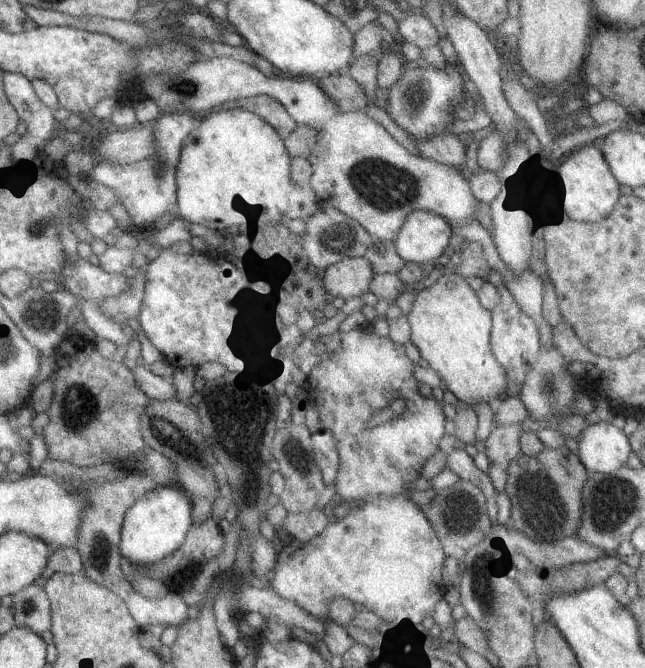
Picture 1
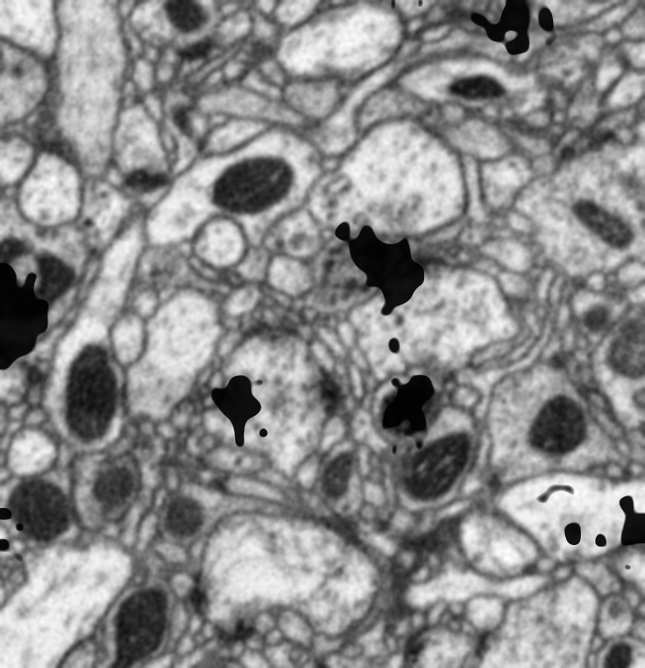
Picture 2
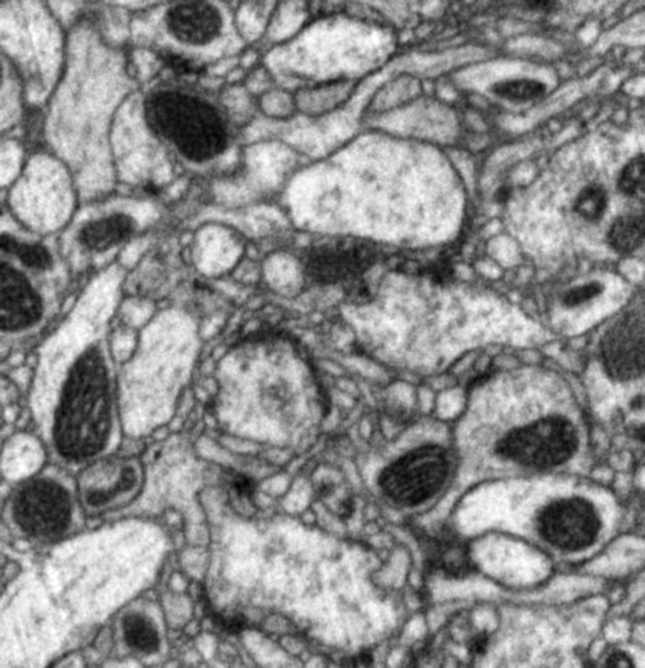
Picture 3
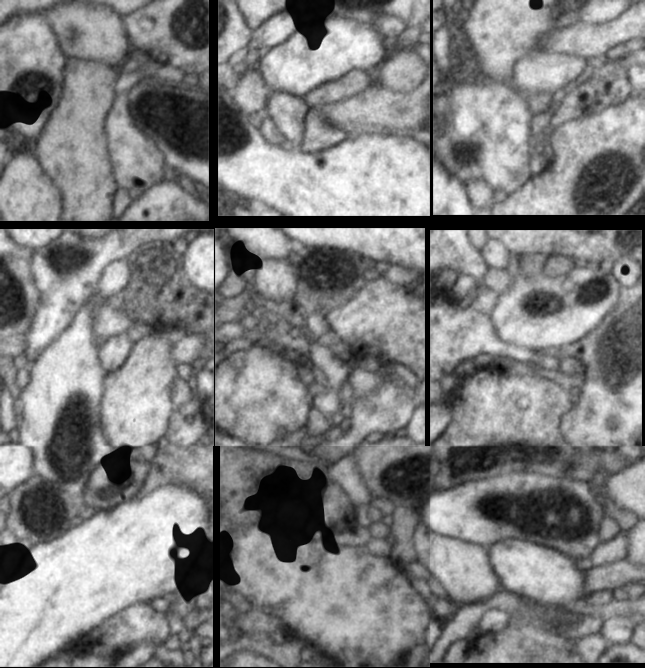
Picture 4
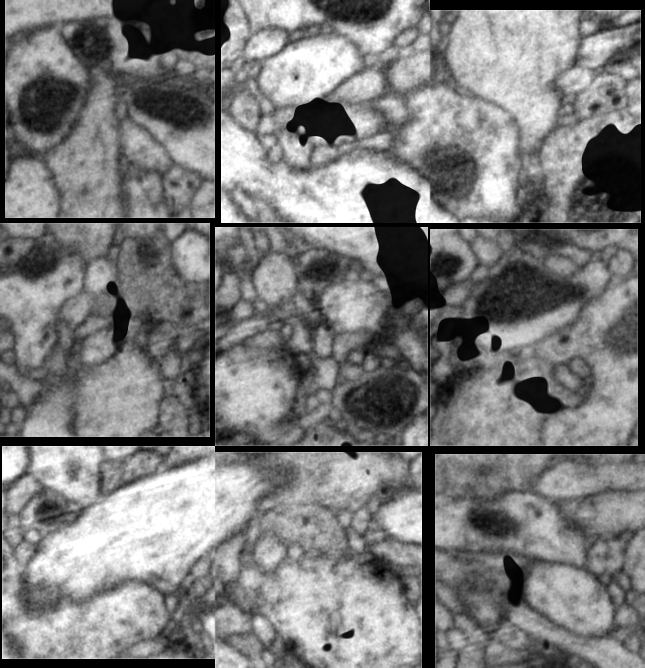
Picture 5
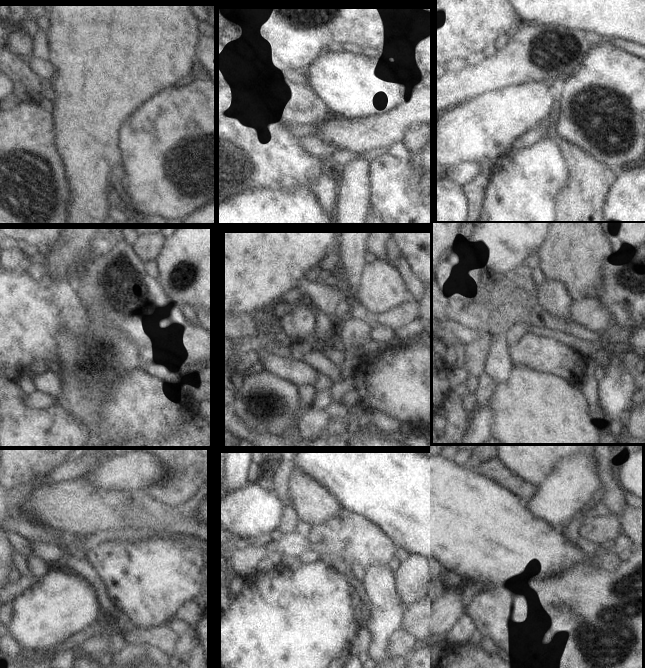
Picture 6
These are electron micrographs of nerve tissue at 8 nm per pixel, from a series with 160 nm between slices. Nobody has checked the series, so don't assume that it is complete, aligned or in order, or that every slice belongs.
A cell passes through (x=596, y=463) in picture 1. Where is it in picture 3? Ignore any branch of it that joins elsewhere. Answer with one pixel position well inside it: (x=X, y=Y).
(x=24, y=455)

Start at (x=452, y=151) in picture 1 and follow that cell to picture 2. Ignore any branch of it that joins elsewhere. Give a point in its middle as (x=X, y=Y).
(x=235, y=132)

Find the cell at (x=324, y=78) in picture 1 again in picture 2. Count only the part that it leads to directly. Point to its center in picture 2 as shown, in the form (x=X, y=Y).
(x=315, y=98)

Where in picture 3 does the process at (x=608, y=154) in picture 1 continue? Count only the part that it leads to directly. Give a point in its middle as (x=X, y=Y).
(x=0, y=164)

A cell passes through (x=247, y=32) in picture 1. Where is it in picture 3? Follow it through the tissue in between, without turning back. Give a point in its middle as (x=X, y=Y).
(x=338, y=47)

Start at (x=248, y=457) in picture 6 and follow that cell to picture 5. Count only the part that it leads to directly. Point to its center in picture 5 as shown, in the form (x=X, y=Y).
(x=416, y=438)

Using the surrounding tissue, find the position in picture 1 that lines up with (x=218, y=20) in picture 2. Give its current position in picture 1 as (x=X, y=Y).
(x=426, y=20)

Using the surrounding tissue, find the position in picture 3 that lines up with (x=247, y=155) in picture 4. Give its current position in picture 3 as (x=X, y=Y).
(x=245, y=162)

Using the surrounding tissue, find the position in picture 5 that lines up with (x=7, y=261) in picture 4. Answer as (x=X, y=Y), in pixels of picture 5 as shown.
(x=3, y=246)

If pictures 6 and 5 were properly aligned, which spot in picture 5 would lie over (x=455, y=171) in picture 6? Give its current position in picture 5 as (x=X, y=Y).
(x=200, y=167)

